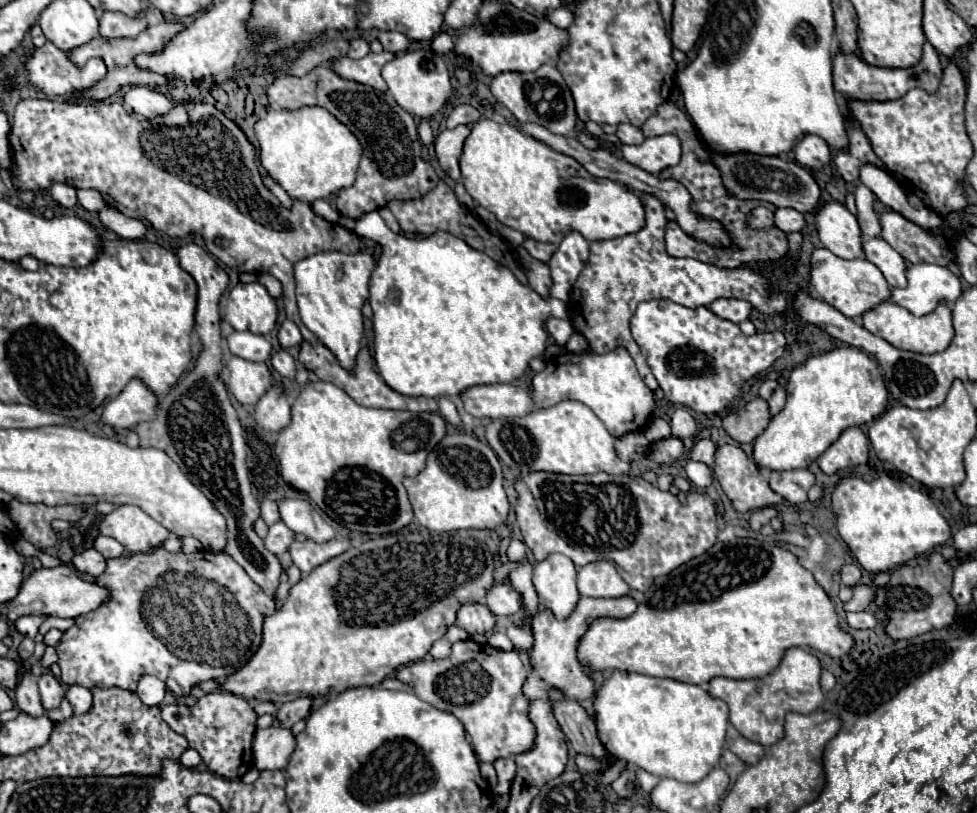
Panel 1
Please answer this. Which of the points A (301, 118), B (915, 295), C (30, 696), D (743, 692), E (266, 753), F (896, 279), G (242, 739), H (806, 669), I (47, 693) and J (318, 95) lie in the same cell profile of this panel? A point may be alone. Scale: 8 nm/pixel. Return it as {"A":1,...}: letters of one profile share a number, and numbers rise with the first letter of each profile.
{"A":1,"B":2,"C":3,"D":4,"E":5,"F":6,"G":7,"H":4,"I":8,"J":9}

